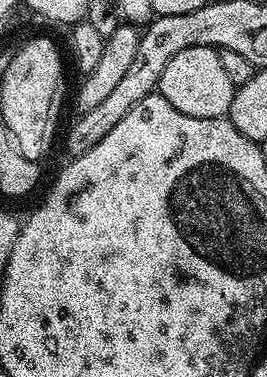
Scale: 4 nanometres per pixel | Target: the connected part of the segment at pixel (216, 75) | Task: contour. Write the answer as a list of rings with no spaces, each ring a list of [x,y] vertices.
[[[196,46],[183,48],[179,56],[175,56],[163,68],[163,76],[159,80],[157,90],[179,112],[196,118],[223,118],[231,108],[231,100],[235,85],[223,68],[219,53],[212,46]]]

